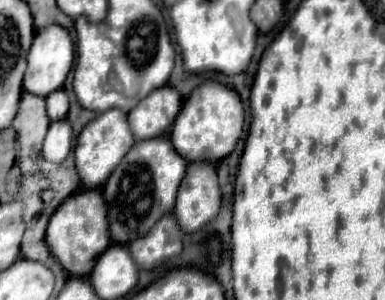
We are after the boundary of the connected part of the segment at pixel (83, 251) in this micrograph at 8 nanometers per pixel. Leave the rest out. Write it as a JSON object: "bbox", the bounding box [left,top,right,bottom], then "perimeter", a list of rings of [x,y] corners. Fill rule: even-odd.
{"bbox":[46,189,110,277],"perimeter":[[[84,189],[68,197],[56,209],[56,213],[48,223],[46,243],[50,245],[50,253],[54,253],[54,257],[70,277],[88,277],[98,257],[110,245],[110,235],[106,225],[106,203],[102,201],[100,189],[94,189],[94,191]]]}

